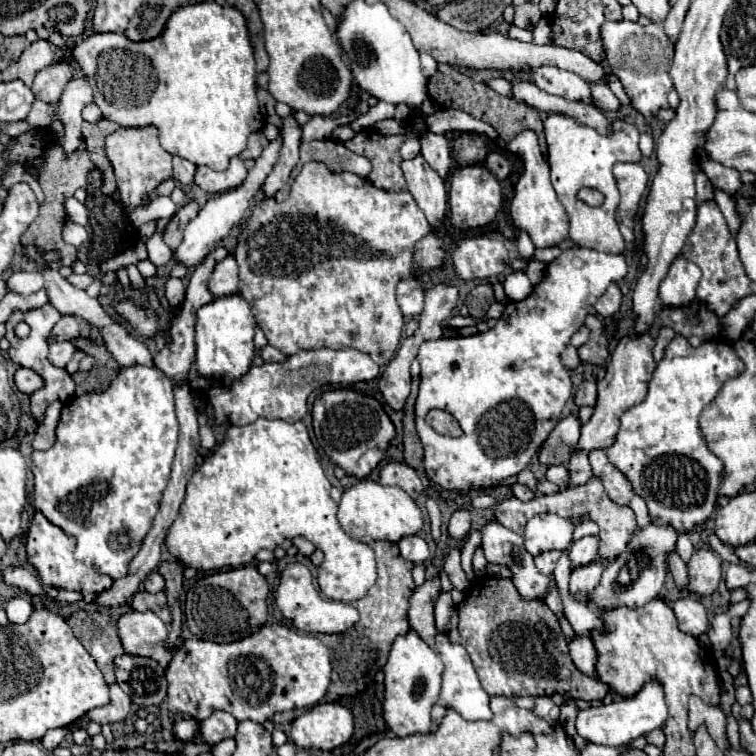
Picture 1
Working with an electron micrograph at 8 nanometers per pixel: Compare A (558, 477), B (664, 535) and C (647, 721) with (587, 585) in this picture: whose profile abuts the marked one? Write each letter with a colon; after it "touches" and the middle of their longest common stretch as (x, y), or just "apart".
A: apart
B: touches (596, 585)
C: apart

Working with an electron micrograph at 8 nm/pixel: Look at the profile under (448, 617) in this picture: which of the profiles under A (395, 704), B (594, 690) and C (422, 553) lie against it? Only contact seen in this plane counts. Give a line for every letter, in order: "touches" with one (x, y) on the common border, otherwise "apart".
A: apart
B: touches (457, 620)
C: apart

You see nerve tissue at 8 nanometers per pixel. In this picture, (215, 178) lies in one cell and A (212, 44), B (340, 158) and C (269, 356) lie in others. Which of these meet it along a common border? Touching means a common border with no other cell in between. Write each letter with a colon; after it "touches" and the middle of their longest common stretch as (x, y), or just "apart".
A: touches (217, 170)
B: apart
C: apart

